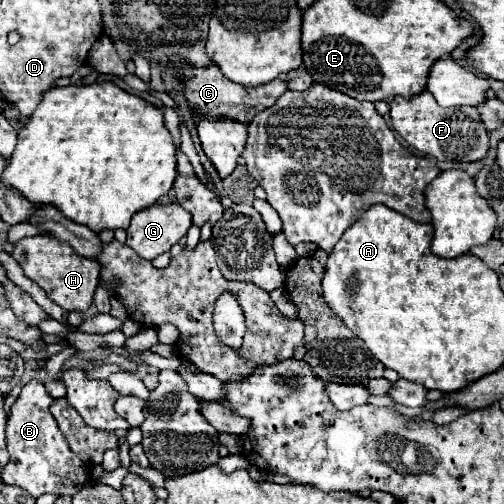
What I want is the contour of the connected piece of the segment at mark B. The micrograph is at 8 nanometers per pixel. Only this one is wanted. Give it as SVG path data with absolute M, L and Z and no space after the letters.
M36 378L30 380L14 402L6 426L10 462L2 468L2 480L4 484L24 488L32 498L46 492L54 496L74 496L90 476L90 472L86 472L86 464L64 442L64 434L60 434L60 428L48 410L50 404L52 396L46 392L44 382Z

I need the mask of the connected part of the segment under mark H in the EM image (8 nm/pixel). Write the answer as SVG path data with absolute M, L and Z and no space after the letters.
M38 234L32 238L18 240L10 256L14 256L14 260L22 266L24 274L32 282L36 282L46 292L46 296L58 306L62 306L66 312L84 312L92 306L92 296L100 278L100 266L94 260L76 256L68 242L60 242L48 234Z

